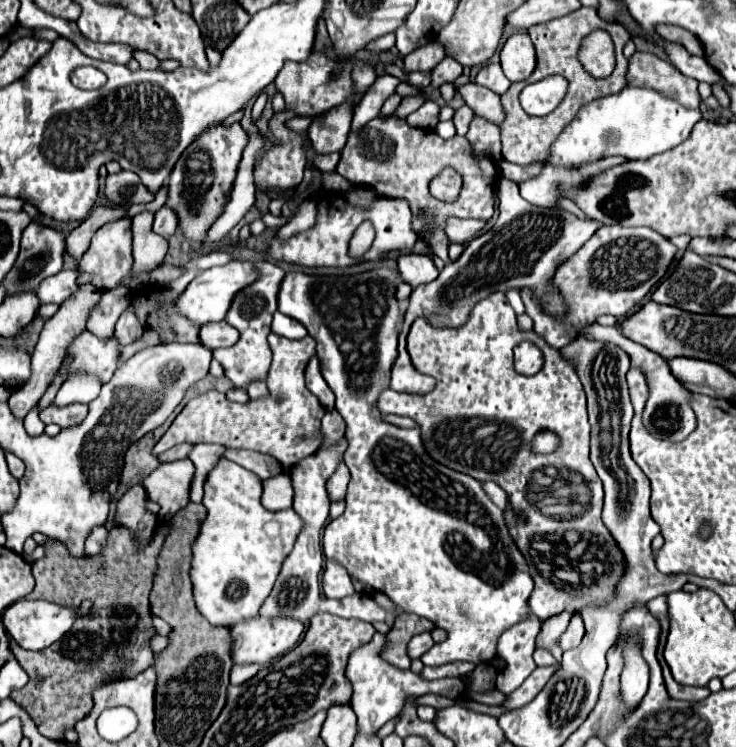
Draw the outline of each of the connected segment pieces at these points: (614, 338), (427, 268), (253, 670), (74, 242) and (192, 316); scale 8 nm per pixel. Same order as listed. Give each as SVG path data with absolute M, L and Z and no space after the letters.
M591 324L591 326L583 328L581 332L589 332L589 336L593 336L597 340L609 340L611 344L617 344L619 348L629 352L631 364L637 364L639 368L645 368L645 374L649 376L649 390L651 390L651 394L649 394L649 400L645 404L643 424L655 438L669 440L669 442L681 442L695 430L695 416L693 416L693 412L691 412L691 408L687 404L689 392L675 380L675 376L671 374L671 368L669 368L665 358L661 358L655 352L647 350L645 346L625 338L617 328L605 328L601 324Z
M415 252L399 256L399 272L401 272L401 278L407 284L411 284L413 288L419 286L419 284L431 282L431 280L435 280L439 276L439 270L433 264L431 256L415 254Z
M235 664L231 670L231 684L243 684L259 672L259 664Z
M95 208L93 214L83 222L79 224L77 228L73 228L67 236L67 254L79 262L83 258L83 254L87 252L89 248L89 242L93 238L93 234L107 222L113 222L117 218L123 218L125 216L125 210L123 208Z
M233 262L233 264L225 264L225 266L217 266L217 268L209 268L207 272L203 272L201 276L197 276L197 280L193 280L193 284L187 286L187 290L177 298L175 310L179 316L187 318L193 324L209 324L209 322L221 322L229 310L229 304L233 300L233 296L245 288L247 284L251 284L257 278L257 270L251 266L249 262Z

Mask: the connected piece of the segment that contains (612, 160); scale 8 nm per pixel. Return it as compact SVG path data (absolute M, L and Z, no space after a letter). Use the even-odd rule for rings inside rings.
M609 156L609 158L601 158L595 162L583 164L577 170L547 164L537 178L519 184L519 190L521 190L521 196L525 200L529 200L531 204L551 208L563 196L565 188L573 188L581 180L587 180L587 176L591 176L591 170L601 172L605 168L611 168L611 166L617 166L623 162L625 162L625 158L621 158L621 156Z

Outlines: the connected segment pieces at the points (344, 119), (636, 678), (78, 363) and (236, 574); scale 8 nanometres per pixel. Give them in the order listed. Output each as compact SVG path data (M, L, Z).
M341 104L329 110L325 120L317 120L317 124L309 126L309 138L313 144L315 154L331 154L341 152L347 144L351 116L345 108L353 108L353 104Z
M627 640L625 646L625 668L621 674L621 702L627 710L637 708L637 704L647 694L649 682L649 666L641 658L641 650L637 642Z
M83 330L67 348L63 364L69 374L93 374L107 384L113 372L121 366L121 344L115 336L97 338L93 332Z
M221 460L209 474L203 506L207 508L207 518L193 546L191 564L195 604L211 624L231 628L259 614L283 560L303 530L303 520L295 510L265 510L261 504L259 476L229 460Z

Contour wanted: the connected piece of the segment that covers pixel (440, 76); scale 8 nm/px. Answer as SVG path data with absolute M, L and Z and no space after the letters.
M447 56L445 60L441 60L441 64L437 64L431 70L431 78L433 78L431 86L439 88L443 82L453 82L455 78L461 76L461 72L463 72L463 66L457 60L453 60L453 58Z

